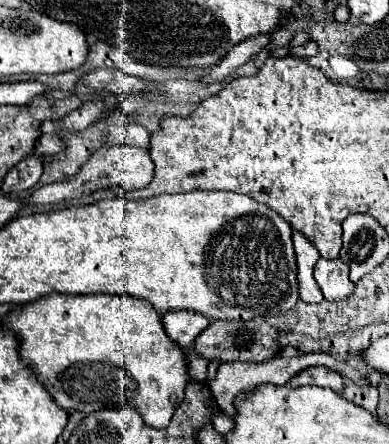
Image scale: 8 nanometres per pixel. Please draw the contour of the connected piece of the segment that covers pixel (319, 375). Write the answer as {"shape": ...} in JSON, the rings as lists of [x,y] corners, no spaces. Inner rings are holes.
{"shape":[[[313,366],[313,368],[305,368],[301,370],[295,378],[289,380],[291,388],[297,386],[305,386],[305,384],[315,384],[315,386],[325,386],[331,388],[337,394],[343,394],[345,390],[345,382],[343,376],[337,370],[331,370],[327,366]]]}

